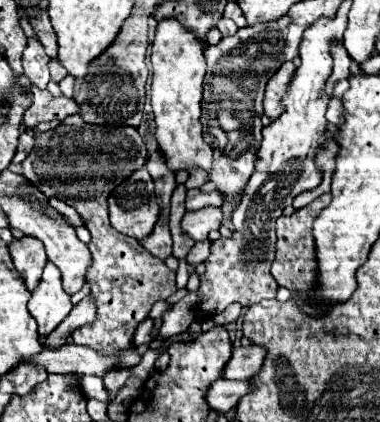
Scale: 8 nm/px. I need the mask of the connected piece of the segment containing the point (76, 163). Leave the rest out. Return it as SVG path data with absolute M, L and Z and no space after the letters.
M61 123L53 131L47 131L47 133L35 131L35 135L37 135L37 139L35 139L33 151L23 161L21 175L29 183L37 185L39 191L43 191L47 197L63 199L67 205L75 207L77 213L81 215L85 227L91 233L91 243L89 243L91 267L89 267L85 279L89 283L91 297L93 297L95 307L97 307L97 319L91 325L83 325L83 327L75 329L71 337L77 345L91 347L95 351L101 351L103 355L117 353L117 351L133 345L131 343L133 333L135 333L137 325L149 315L153 303L163 301L177 291L175 273L169 271L161 259L157 259L149 251L145 251L145 247L137 239L129 239L129 237L121 235L109 223L109 205L107 205L109 191L113 191L113 187L117 187L133 171L137 171L145 165L145 159L147 159L145 141L135 127L111 127L111 125L87 125L87 123L81 127Z

